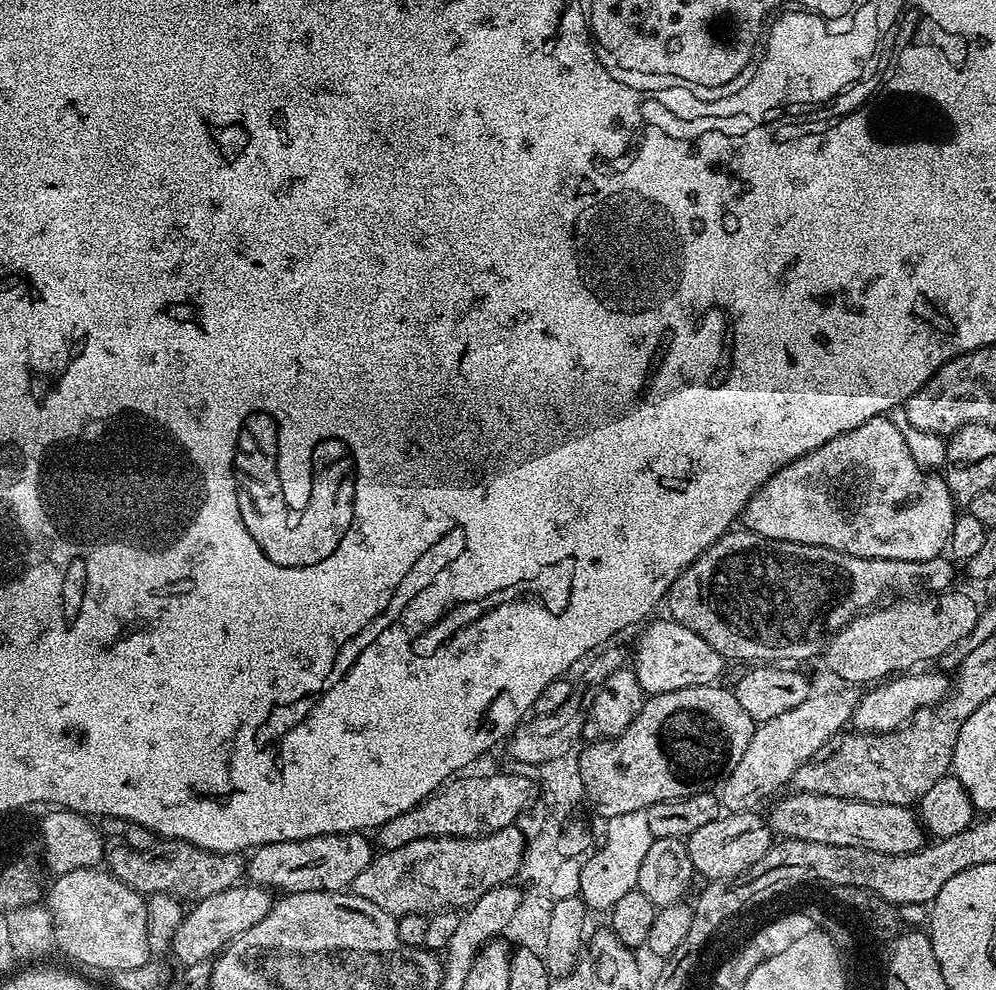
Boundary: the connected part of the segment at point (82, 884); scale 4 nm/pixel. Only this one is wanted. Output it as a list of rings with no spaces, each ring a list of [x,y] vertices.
[[[73,866],[72,869],[66,874],[55,877],[51,882],[52,889],[48,888],[46,892],[46,907],[50,915],[53,916],[53,926],[55,927],[55,937],[58,938],[56,948],[59,951],[64,951],[66,955],[72,960],[77,960],[80,964],[85,964],[88,968],[97,968],[103,974],[109,974],[118,970],[130,970],[131,967],[142,966],[150,959],[148,953],[148,944],[150,945],[150,937],[148,934],[147,926],[147,910],[148,905],[145,897],[139,892],[135,892],[130,886],[126,886],[121,882],[117,876],[112,875],[111,872],[105,870],[103,867],[96,868],[97,866]]]

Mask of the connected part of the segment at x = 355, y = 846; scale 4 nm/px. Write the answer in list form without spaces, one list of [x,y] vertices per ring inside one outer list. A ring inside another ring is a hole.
[[[339,832],[305,840],[287,840],[251,849],[246,860],[246,876],[253,884],[281,888],[279,891],[284,894],[343,892],[351,889],[354,878],[366,870],[373,855],[373,841],[362,832]]]

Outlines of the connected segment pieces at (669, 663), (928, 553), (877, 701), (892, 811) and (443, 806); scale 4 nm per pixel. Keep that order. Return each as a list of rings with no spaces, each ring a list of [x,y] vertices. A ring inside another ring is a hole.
[[[649,619],[639,629],[640,637],[636,640],[634,671],[644,693],[657,696],[672,690],[686,690],[690,686],[714,684],[721,679],[719,676],[726,667],[725,658],[710,646],[710,642],[706,642],[706,638],[698,638],[694,630],[674,619],[656,619]]]
[[[887,415],[870,418],[866,422],[862,422],[862,426],[858,426],[846,434],[838,434],[838,438],[830,438],[830,442],[818,446],[818,450],[814,450],[810,454],[790,462],[782,470],[778,470],[753,494],[750,502],[744,507],[743,527],[754,534],[762,534],[762,538],[781,540],[782,542],[798,542],[810,546],[826,546],[830,550],[838,550],[851,556],[861,556],[867,560],[932,560],[935,556],[941,555],[949,547],[949,540],[958,515],[958,505],[952,499],[952,492],[943,475],[929,474],[921,469],[917,462],[914,462],[910,450],[907,449],[908,436],[905,433],[900,433],[899,426],[888,419],[892,418]]]
[[[912,670],[907,674],[897,674],[883,682],[877,683],[875,686],[869,687],[865,691],[868,693],[855,701],[855,708],[850,721],[851,727],[857,732],[866,732],[869,734],[895,732],[897,728],[904,727],[909,720],[912,720],[916,712],[920,712],[924,708],[935,708],[936,705],[942,703],[950,691],[949,677],[944,677],[945,673],[940,670],[937,670],[938,672],[924,671],[928,670]]]
[[[796,792],[772,808],[773,833],[789,840],[822,842],[830,846],[854,846],[882,854],[906,854],[925,847],[926,833],[919,815],[903,804],[875,804],[865,800],[847,800],[837,796],[815,796]]]
[[[496,772],[493,776],[468,775],[460,774],[441,784],[432,795],[426,797],[425,800],[421,800],[415,808],[398,814],[398,818],[390,818],[390,822],[381,824],[374,836],[375,843],[381,849],[387,850],[404,846],[406,842],[412,842],[427,836],[462,836],[471,838],[496,832],[500,828],[513,827],[517,823],[516,819],[523,814],[524,807],[532,800],[532,790],[534,794],[533,777],[531,775],[530,777],[519,776],[516,772]]]

